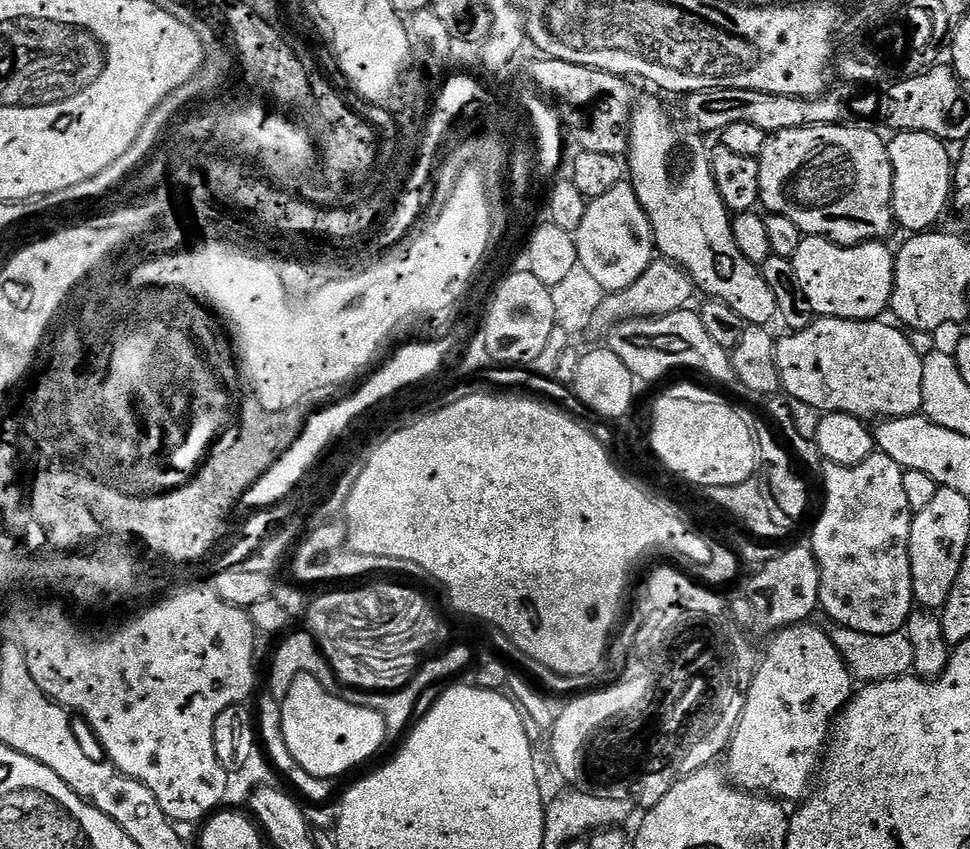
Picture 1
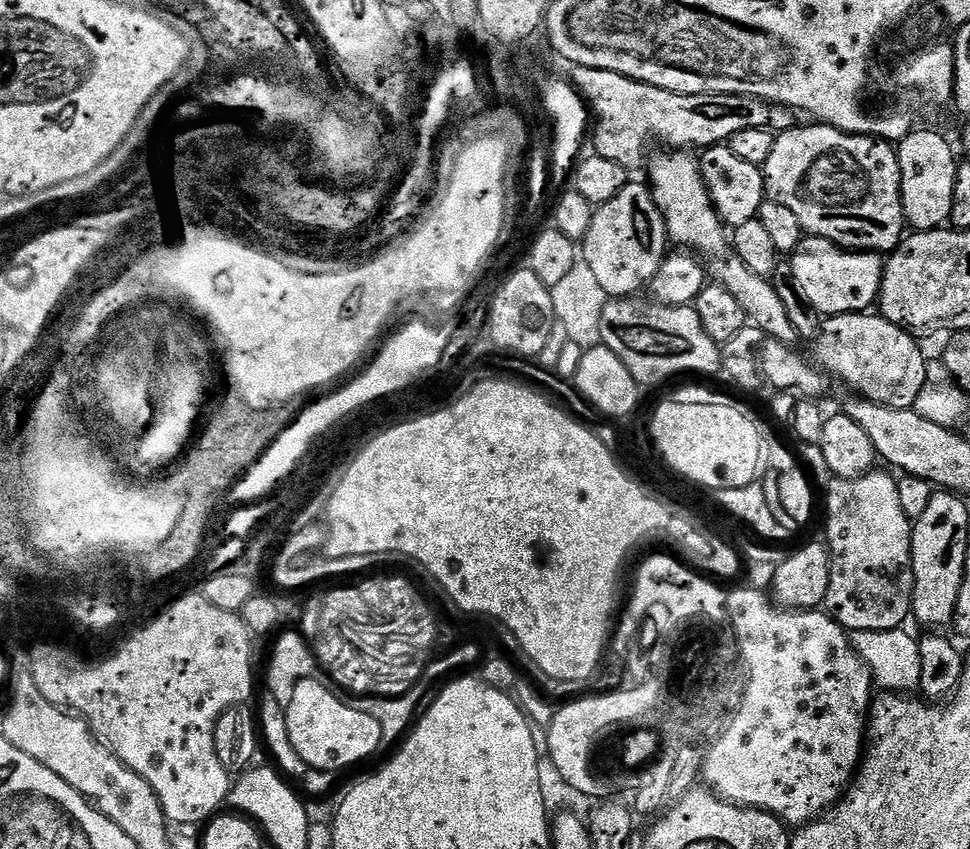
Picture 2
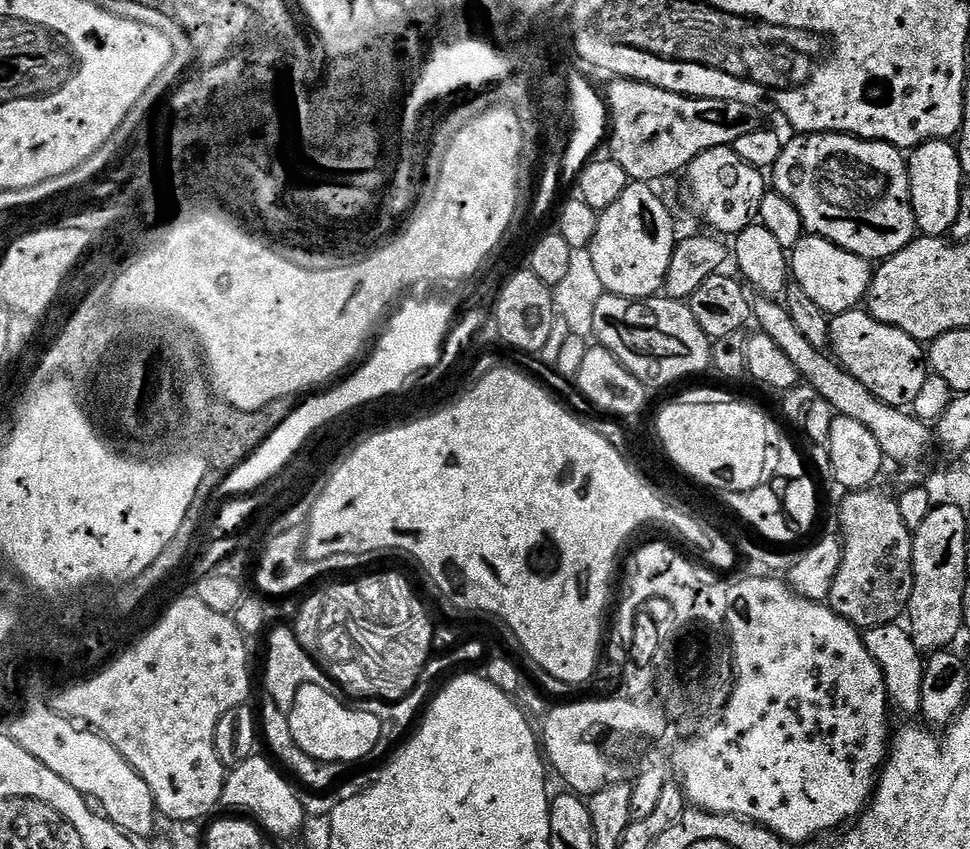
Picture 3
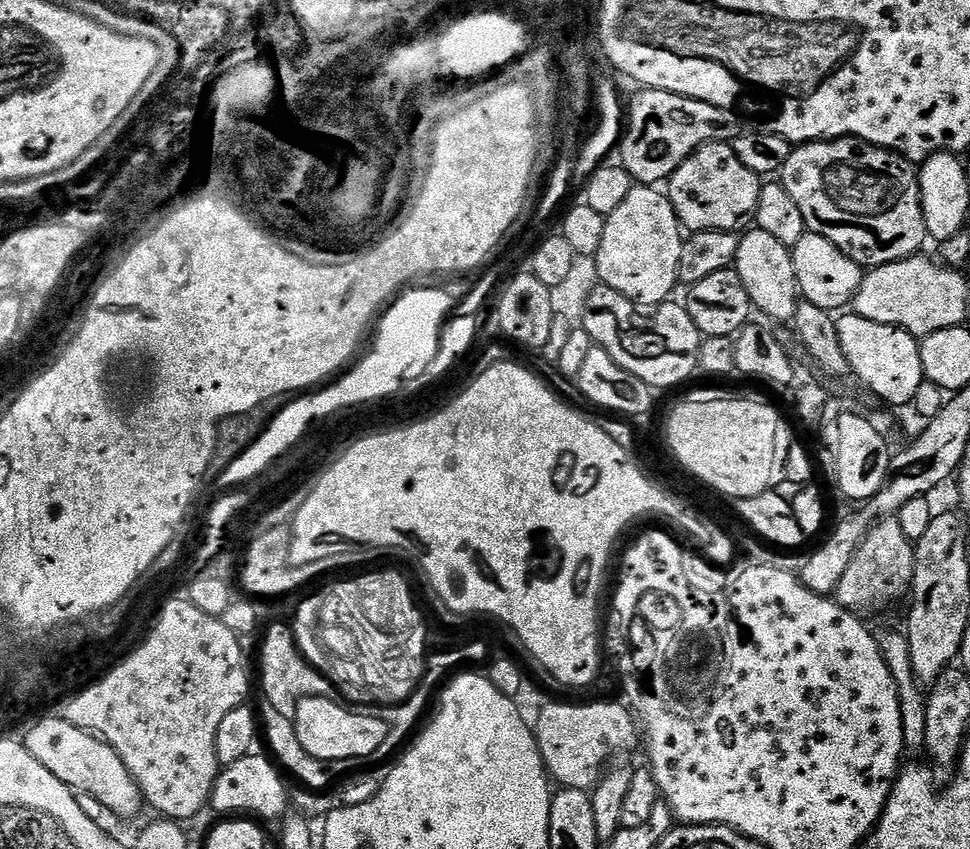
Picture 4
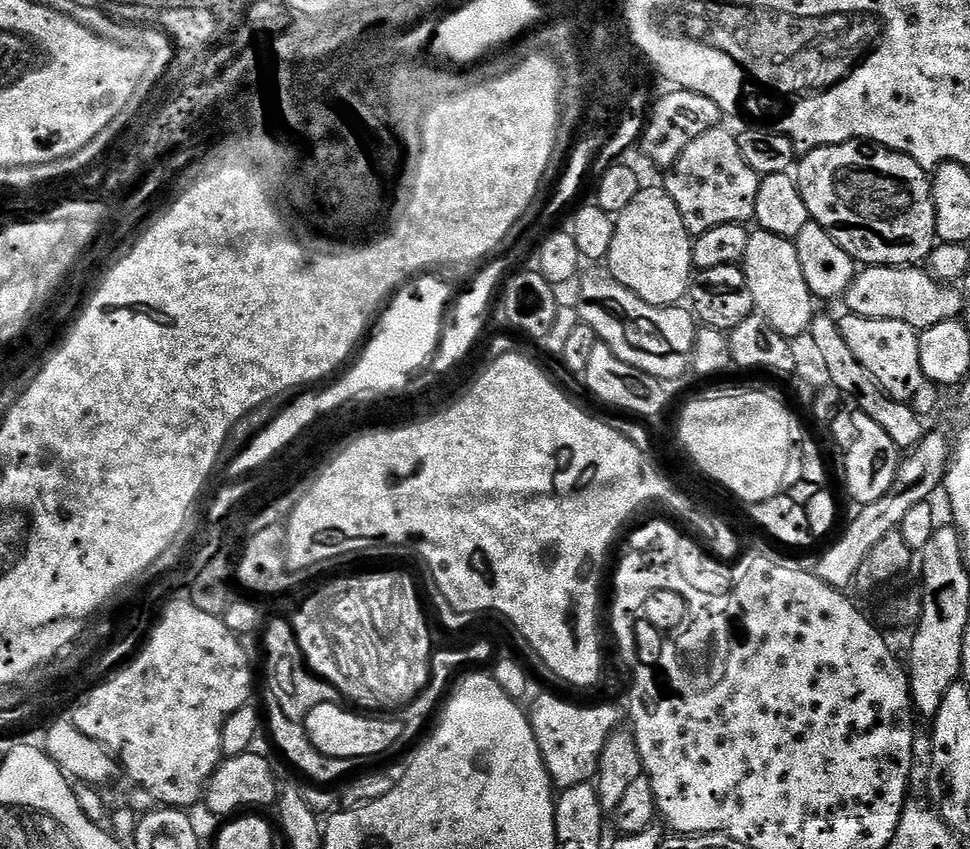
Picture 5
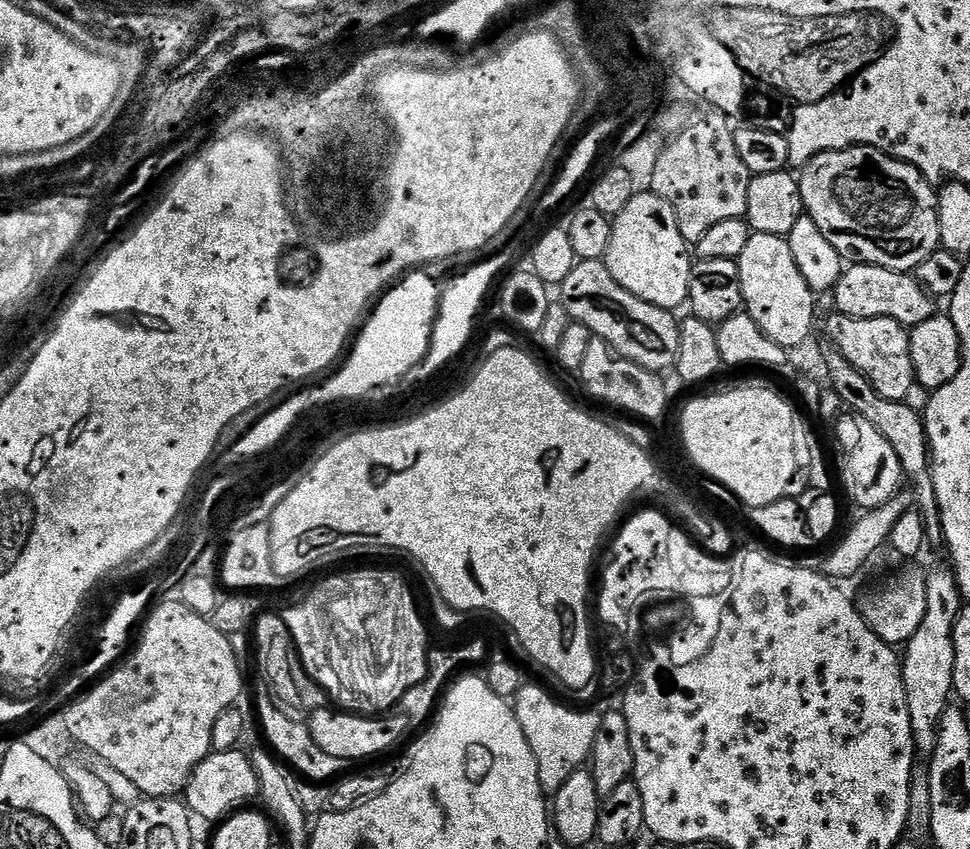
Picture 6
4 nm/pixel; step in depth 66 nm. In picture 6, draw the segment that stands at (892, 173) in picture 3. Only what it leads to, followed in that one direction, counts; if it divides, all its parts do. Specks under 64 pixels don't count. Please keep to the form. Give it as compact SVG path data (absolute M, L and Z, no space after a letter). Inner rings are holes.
M858 144L855 148L839 148L818 154L804 165L798 179L805 213L814 226L826 234L826 242L830 242L830 246L834 246L849 265L873 264L886 270L911 273L940 248L937 189L905 160L895 160L882 150Z

